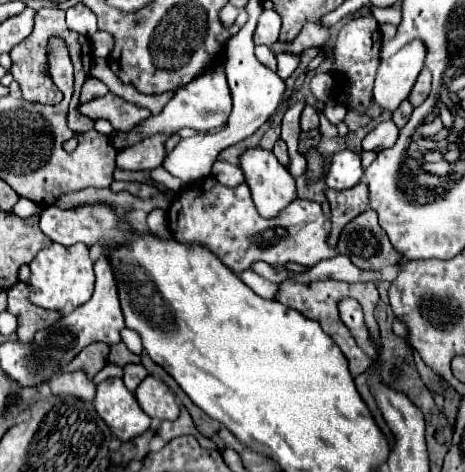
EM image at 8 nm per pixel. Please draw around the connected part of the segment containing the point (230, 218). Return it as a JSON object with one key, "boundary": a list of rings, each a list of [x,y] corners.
{"boundary":[[[207,177],[185,187],[169,209],[169,225],[177,241],[201,243],[235,273],[249,269],[253,261],[265,261],[273,267],[283,267],[287,263],[313,267],[315,263],[333,257],[335,251],[325,243],[327,233],[323,231],[323,223],[325,217],[321,213],[321,205],[307,199],[293,199],[277,217],[265,219],[255,209],[251,191],[245,183],[235,189],[227,189],[219,185],[215,177]]]}

